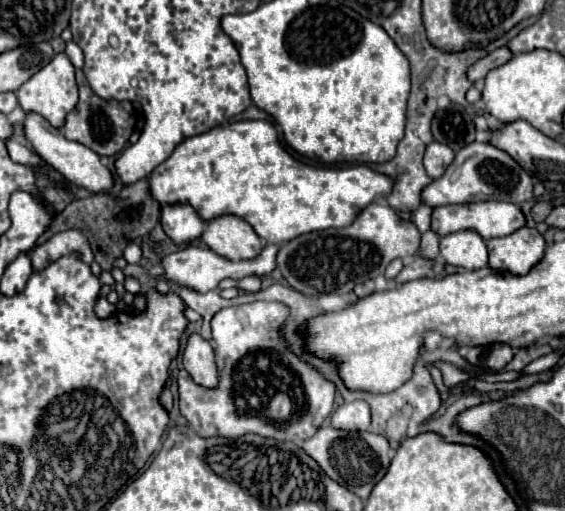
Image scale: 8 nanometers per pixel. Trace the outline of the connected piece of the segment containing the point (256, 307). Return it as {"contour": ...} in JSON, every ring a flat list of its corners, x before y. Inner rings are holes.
{"contour":[[249,302,221,308,211,318,219,384,215,388,205,388,193,382,187,370,179,370,177,374,181,414,199,436,209,438,219,434,225,438,237,438,243,434,259,434,265,438,297,442,311,438,323,424,323,420,331,414,337,388,317,368,289,350,289,344,281,332,289,318,289,312,289,306,283,302]]}

